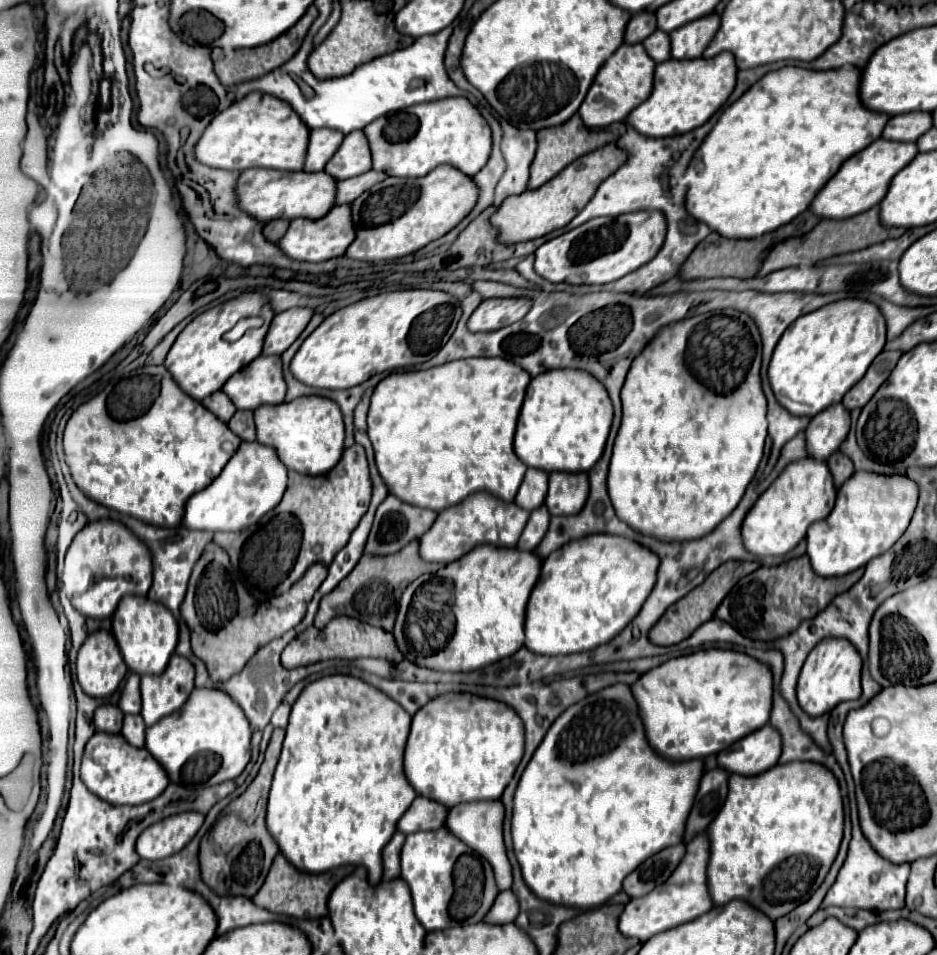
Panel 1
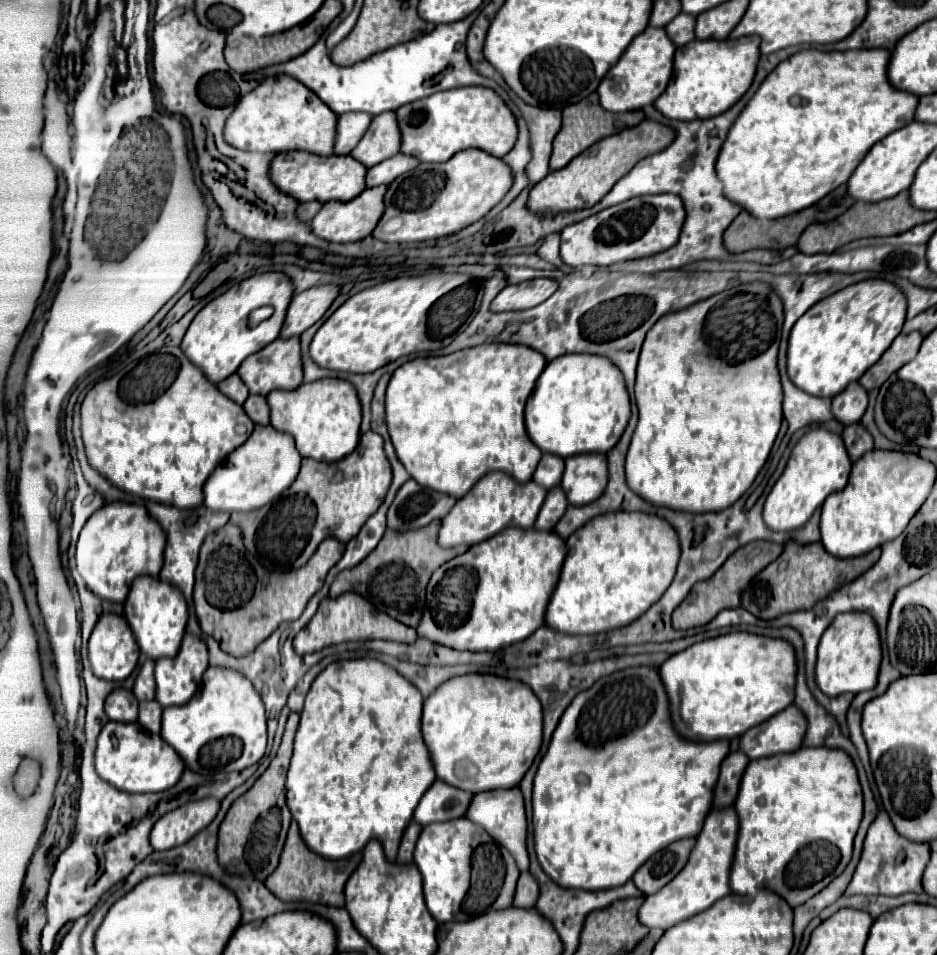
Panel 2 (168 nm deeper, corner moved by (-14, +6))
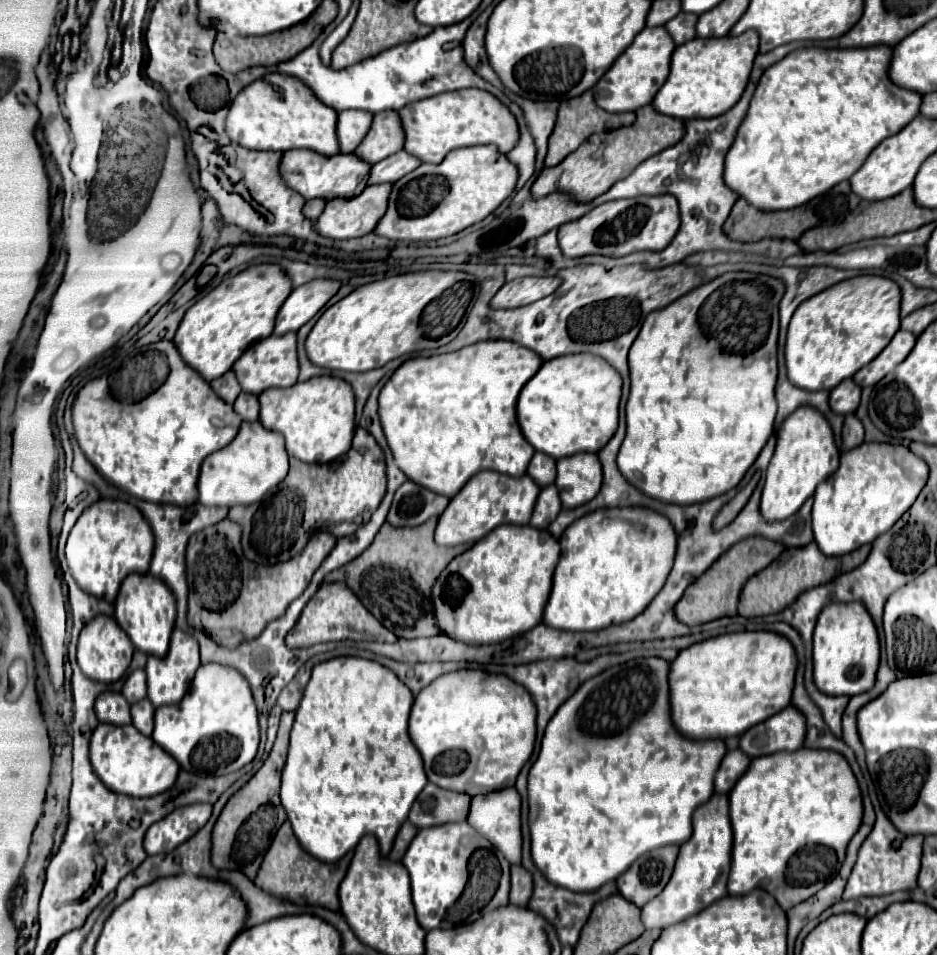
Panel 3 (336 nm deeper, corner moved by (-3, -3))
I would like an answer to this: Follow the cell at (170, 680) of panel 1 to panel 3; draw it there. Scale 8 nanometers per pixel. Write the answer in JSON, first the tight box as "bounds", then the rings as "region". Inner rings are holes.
{"bounds":[145,630,199,708],"region":[[[173,630],[171,634],[171,644],[169,644],[169,652],[165,658],[157,658],[157,656],[149,656],[145,672],[147,672],[147,698],[153,702],[155,708],[165,706],[165,704],[177,704],[185,692],[191,686],[191,680],[199,668],[199,644],[193,636],[189,636],[183,630]]]}

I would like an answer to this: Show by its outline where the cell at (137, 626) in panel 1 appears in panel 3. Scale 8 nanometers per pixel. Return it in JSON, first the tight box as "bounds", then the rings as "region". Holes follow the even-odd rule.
{"bounds":[115,574,175,658],"region":[[[129,574],[121,584],[119,596],[115,600],[115,618],[119,626],[129,634],[133,646],[145,654],[163,658],[169,648],[169,638],[175,624],[175,596],[173,592],[151,574]]]}

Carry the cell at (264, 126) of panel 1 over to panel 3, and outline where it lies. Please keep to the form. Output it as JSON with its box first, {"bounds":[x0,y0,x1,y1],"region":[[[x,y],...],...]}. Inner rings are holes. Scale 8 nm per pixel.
{"bounds":[227,72,339,156],"region":[[[279,72],[255,80],[237,94],[227,116],[227,134],[231,142],[251,150],[285,152],[293,148],[309,148],[323,156],[339,154],[337,110],[317,100],[313,90],[309,90],[299,78]]]}

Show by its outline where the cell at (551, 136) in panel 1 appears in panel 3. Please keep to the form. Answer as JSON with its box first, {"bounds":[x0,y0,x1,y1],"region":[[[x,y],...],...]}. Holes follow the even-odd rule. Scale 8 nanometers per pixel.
{"bounds":[545,90,635,166],"region":[[[587,90],[585,94],[571,98],[571,100],[563,100],[559,106],[559,116],[557,116],[557,124],[553,134],[549,136],[549,152],[545,158],[545,166],[557,166],[565,156],[569,156],[573,150],[577,150],[591,134],[601,132],[601,130],[611,130],[619,128],[619,126],[629,126],[635,122],[635,112],[621,112],[621,114],[609,114],[601,108],[595,106],[593,100],[593,92]]]}

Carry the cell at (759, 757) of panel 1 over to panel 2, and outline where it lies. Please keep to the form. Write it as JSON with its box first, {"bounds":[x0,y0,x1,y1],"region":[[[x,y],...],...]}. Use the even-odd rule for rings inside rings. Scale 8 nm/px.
{"bounds":[740,705,806,759],"region":[[[790,705],[788,709],[776,713],[764,721],[764,725],[756,725],[756,729],[748,729],[740,737],[740,751],[750,759],[764,759],[778,753],[792,753],[800,749],[804,737],[806,721],[800,709]]]}

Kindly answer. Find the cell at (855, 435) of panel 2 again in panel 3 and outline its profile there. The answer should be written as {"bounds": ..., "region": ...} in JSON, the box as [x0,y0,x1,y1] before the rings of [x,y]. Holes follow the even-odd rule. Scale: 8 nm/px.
{"bounds":[843,414,863,450],"region":[[[847,414],[843,424],[843,450],[851,450],[861,442],[863,442],[863,424],[855,414]]]}

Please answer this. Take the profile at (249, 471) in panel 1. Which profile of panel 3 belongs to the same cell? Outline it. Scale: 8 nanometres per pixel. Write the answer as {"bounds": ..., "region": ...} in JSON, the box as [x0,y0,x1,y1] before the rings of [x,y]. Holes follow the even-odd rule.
{"bounds":[199,420,289,506],"region":[[[259,420],[243,422],[235,440],[209,454],[201,464],[199,474],[199,502],[205,506],[237,506],[237,504],[253,504],[261,500],[273,486],[277,488],[283,482],[289,470],[285,440],[281,434],[273,430],[265,430]]]}

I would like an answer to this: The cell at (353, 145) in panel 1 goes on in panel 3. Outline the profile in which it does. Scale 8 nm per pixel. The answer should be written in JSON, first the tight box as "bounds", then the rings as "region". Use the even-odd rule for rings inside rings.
{"bounds":[355,110,405,164],"region":[[[385,110],[375,114],[371,130],[357,146],[355,154],[361,156],[369,164],[377,164],[379,160],[399,152],[405,144],[405,132],[397,110]]]}

